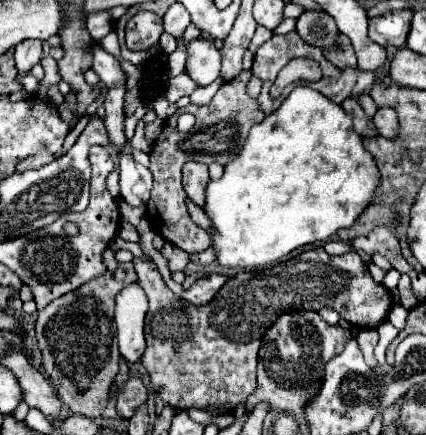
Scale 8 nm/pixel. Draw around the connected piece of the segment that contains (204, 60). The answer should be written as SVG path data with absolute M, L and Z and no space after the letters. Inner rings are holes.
M196 38L188 42L188 60L186 72L188 76L198 82L198 86L212 84L220 74L220 52L212 44L212 40Z

